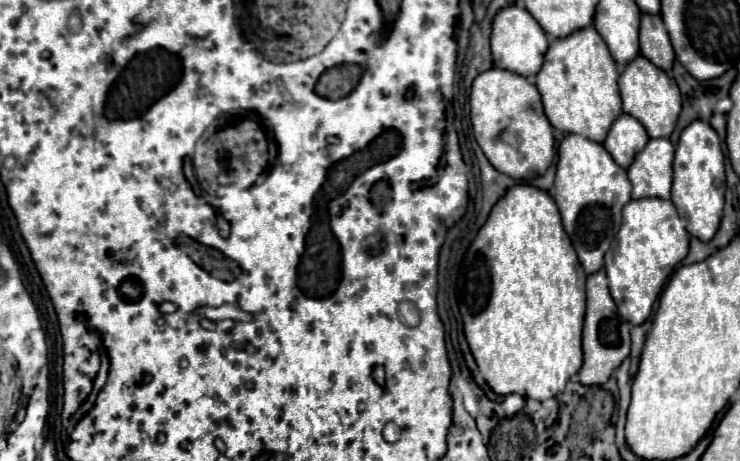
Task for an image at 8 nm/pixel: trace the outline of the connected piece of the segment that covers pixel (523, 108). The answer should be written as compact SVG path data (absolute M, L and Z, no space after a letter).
M492 67L480 73L472 83L470 119L474 137L488 161L512 179L532 179L544 175L554 159L552 125L544 115L536 85L512 71Z

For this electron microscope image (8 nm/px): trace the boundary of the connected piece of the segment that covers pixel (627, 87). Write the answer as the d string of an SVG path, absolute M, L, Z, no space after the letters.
M638 55L634 61L630 61L624 67L624 71L618 79L618 85L620 85L624 113L636 117L646 127L646 131L652 139L672 135L672 131L676 127L676 121L678 121L678 115L682 111L682 103L680 103L678 85L668 77L668 73L660 71L646 57Z

